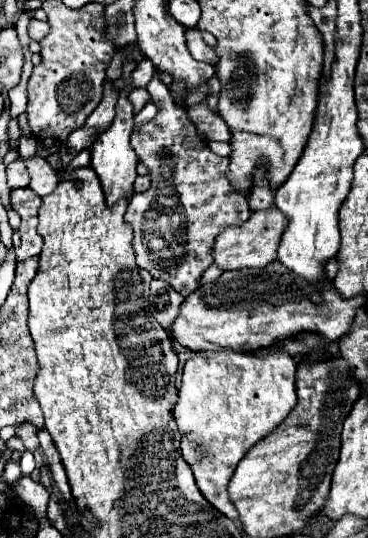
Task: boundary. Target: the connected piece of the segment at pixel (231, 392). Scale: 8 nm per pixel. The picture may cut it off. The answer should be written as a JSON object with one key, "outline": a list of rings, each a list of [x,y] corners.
{"outline":[[[287,352],[257,358],[251,354],[193,354],[183,368],[183,384],[175,406],[175,422],[181,432],[183,460],[191,466],[201,494],[221,514],[237,520],[227,484],[241,458],[269,436],[297,406],[297,364]]]}

